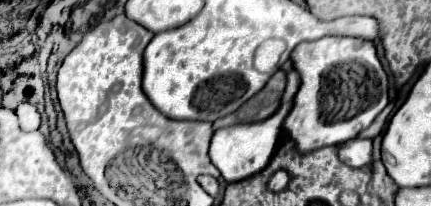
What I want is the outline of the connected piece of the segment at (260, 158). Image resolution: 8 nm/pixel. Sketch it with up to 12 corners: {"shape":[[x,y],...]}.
{"shape":[[298,75],[266,121],[214,131],[208,155],[226,183],[268,165],[290,111]]}

